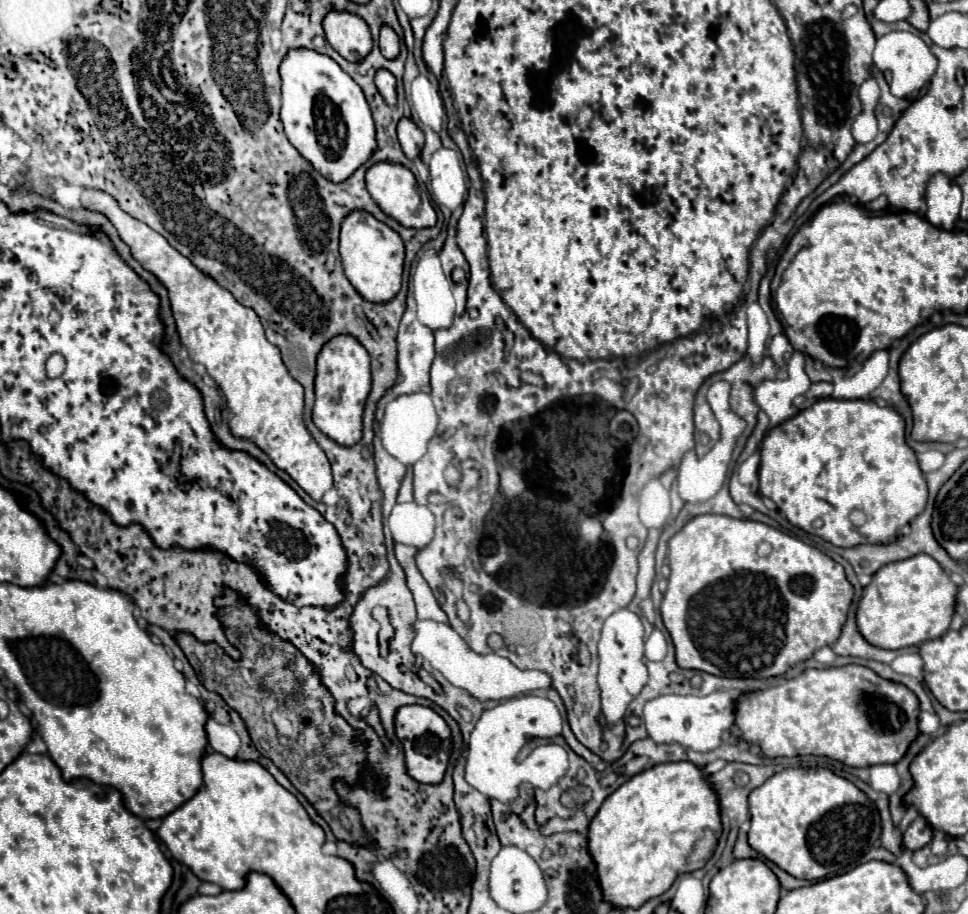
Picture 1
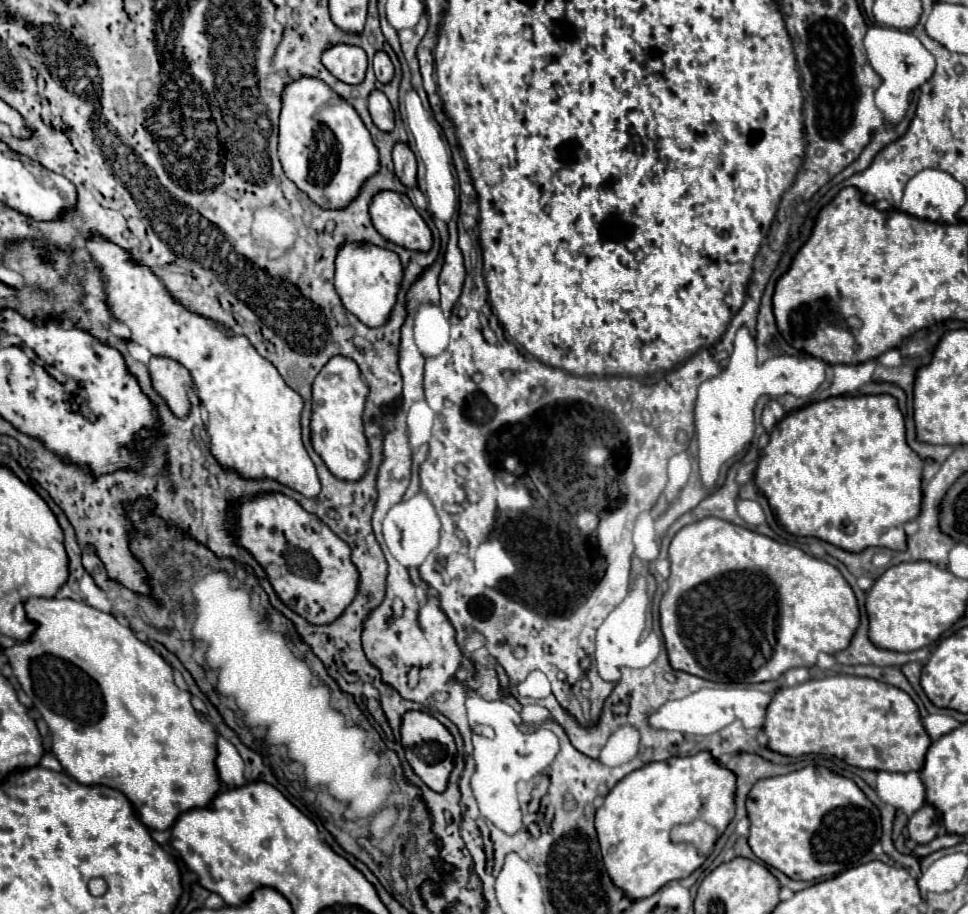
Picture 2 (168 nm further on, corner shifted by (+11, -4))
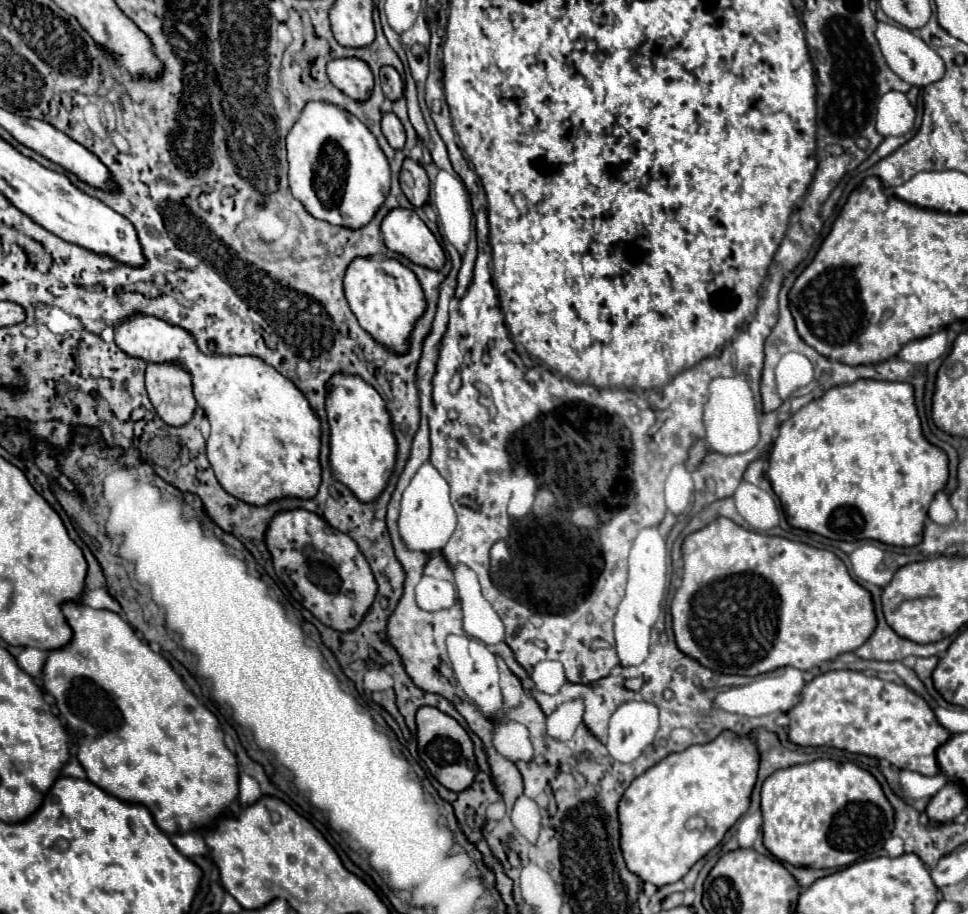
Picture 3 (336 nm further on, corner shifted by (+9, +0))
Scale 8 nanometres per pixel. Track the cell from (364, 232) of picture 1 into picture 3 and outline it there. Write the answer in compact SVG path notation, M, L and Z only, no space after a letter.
M357 256L347 266L343 286L345 286L345 298L349 302L349 308L357 316L359 324L377 342L385 344L393 352L405 352L411 328L425 310L423 290L415 274L395 258L375 260L371 256Z

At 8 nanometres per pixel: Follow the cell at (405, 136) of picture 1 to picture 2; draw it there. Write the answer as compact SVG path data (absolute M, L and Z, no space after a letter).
M401 142L397 148L393 148L393 162L395 162L395 174L407 188L417 186L417 160L411 148Z

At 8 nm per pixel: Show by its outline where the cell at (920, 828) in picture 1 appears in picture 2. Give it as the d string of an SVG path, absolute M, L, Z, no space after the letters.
M923 804L921 810L917 810L911 818L909 818L909 838L917 844L927 844L931 842L939 828L941 828L941 818L937 814L937 810L931 804Z

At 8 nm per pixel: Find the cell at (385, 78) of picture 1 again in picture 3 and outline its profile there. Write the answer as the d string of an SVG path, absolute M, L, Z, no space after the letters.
M383 112L381 130L383 130L385 138L389 140L389 144L393 148L403 148L403 144L405 144L405 128L403 128L401 120L393 112Z

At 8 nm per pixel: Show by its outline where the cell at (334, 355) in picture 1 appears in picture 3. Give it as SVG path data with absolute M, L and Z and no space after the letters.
M335 374L329 378L329 392L325 398L329 422L329 466L333 476L343 482L361 502L373 502L385 488L395 464L395 436L391 432L391 418L385 402L375 388L361 376Z

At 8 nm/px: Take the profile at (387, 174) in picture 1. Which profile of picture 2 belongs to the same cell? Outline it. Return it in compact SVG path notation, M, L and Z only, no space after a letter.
M381 192L381 196L373 198L369 214L373 226L385 240L415 252L431 250L431 230L407 196L397 192Z

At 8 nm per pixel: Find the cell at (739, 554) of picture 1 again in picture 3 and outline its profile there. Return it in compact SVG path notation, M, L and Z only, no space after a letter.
M719 516L713 522L709 522L707 526L703 526L701 530L695 530L689 536L685 536L685 540L681 544L681 554L683 554L683 578L681 578L681 586L677 588L677 592L673 596L673 602L671 602L671 618L673 618L675 642L677 642L677 648L683 654L687 654L689 658L697 660L701 666L705 666L705 668L709 668L713 672L759 676L759 674L773 672L773 670L785 668L785 666L793 666L793 668L799 668L799 670L811 670L813 666L819 666L825 660L837 658L843 652L853 652L875 630L875 612L873 612L871 594L865 588L861 588L849 576L845 564L829 550L819 550L819 548L807 546L803 542L793 542L793 540L779 538L779 536L767 536L767 534L751 532L751 530L741 528L733 520Z

